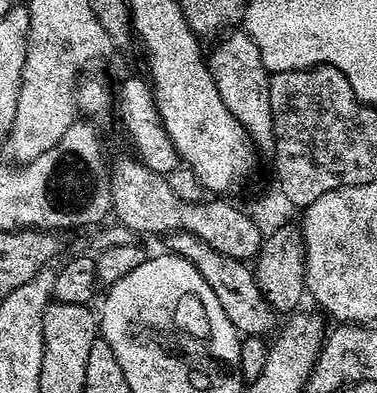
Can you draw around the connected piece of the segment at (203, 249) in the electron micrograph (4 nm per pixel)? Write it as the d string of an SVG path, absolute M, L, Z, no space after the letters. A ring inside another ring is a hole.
M171 232L168 236L169 240L169 251L192 262L192 266L200 270L209 295L215 296L220 301L220 306L224 306L224 314L228 314L232 326L238 329L243 337L266 338L279 327L279 313L275 312L274 307L266 300L266 295L262 293L254 277L253 267L247 261L228 258L228 254L220 254L220 250L212 250L208 242L203 242L201 238L196 238L187 232Z

